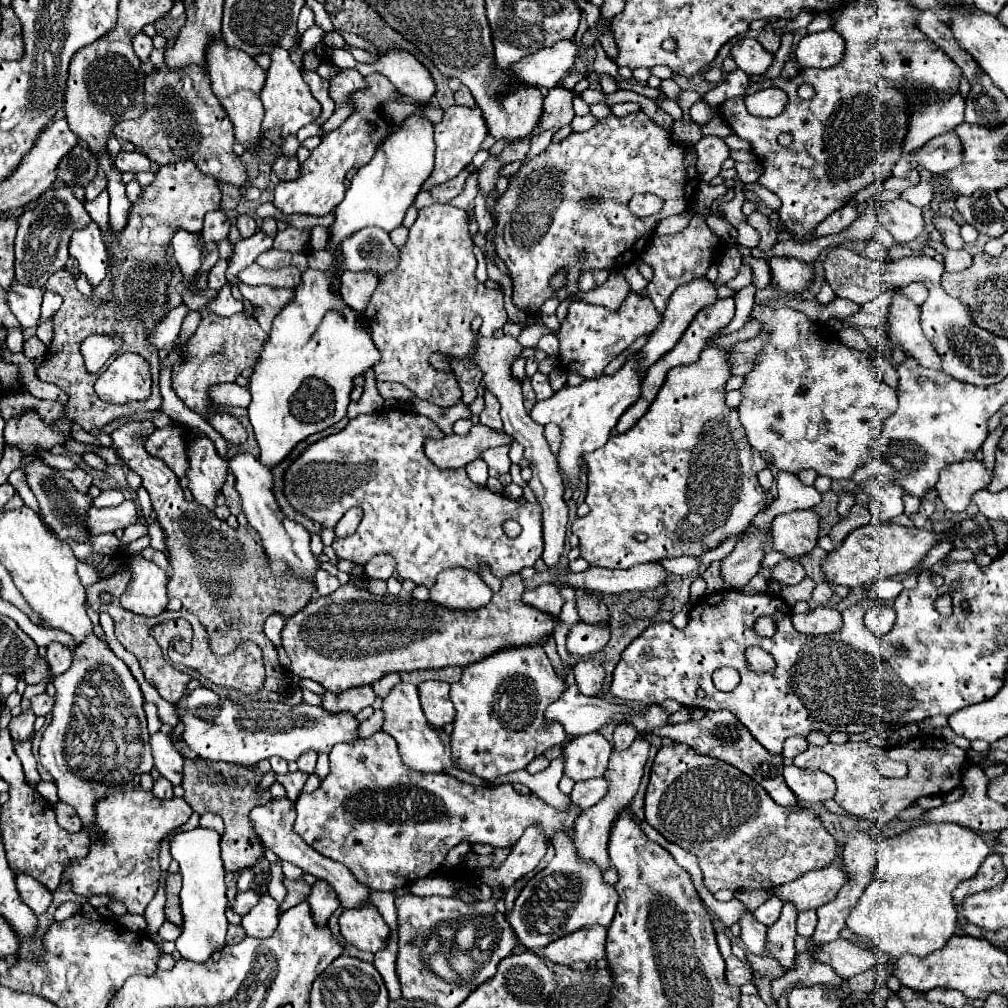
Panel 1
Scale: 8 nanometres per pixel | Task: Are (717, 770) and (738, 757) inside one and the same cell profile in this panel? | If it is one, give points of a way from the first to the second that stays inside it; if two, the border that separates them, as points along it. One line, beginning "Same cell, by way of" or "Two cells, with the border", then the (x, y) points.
Two cells, with the border (697, 752), (699, 755), (715, 757), (715, 759), (729, 763), (729, 765), (736, 767), (739, 771), (743, 771), (743, 773), (746, 773), (755, 780)

